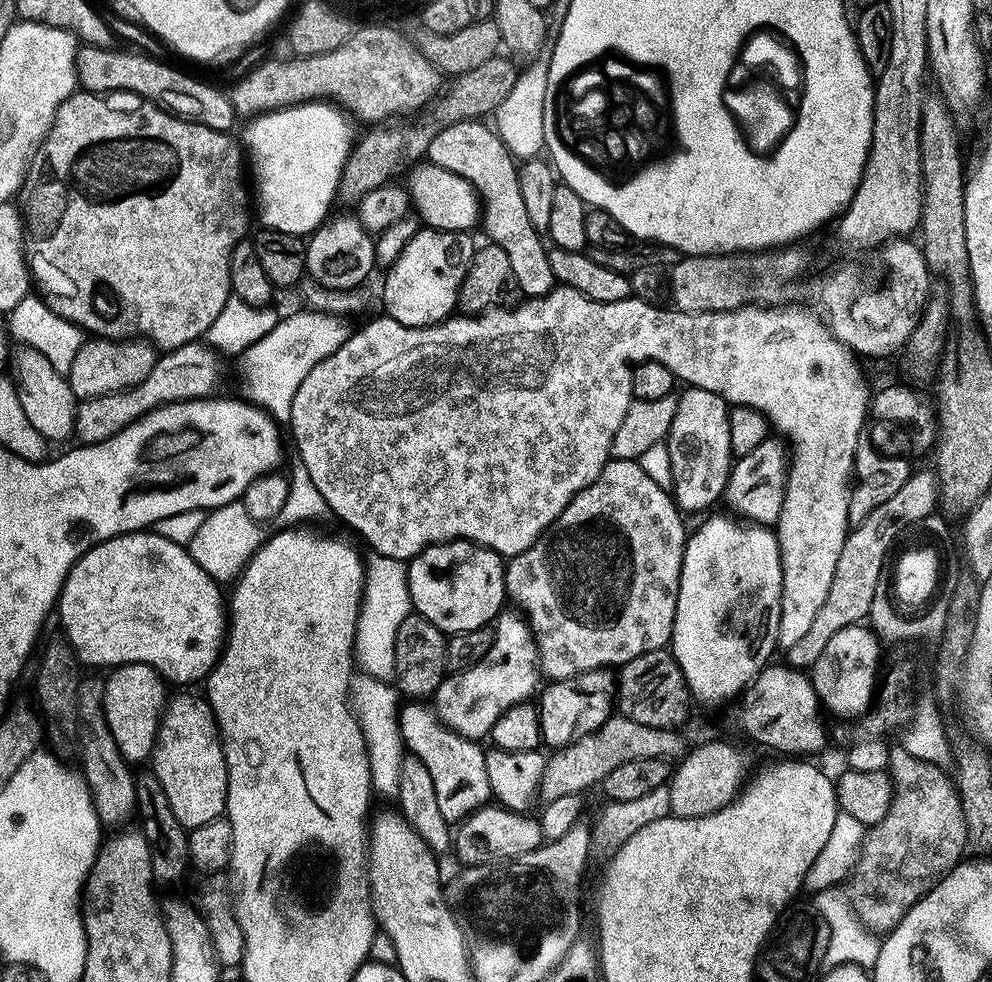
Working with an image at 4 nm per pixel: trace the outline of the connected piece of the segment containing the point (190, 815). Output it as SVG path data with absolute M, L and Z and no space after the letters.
M203 695L176 696L167 701L164 717L160 720L160 729L156 735L156 744L152 747L150 771L156 775L174 818L186 830L206 826L206 822L221 819L228 807L228 767L224 757L224 744L220 741L220 727L216 725L216 715Z

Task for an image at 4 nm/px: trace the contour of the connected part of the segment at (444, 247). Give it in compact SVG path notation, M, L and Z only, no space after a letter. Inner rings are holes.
M421 227L398 254L398 262L387 269L384 280L383 311L407 328L425 328L453 315L458 290L472 261L474 243L468 232L444 232L440 228Z

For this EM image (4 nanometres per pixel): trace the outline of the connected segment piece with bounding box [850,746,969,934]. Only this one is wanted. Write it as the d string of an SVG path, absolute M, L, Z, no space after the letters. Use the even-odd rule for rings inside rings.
M896 746L892 748L886 771L892 779L890 810L882 822L871 825L865 831L860 861L854 871L856 885L850 888L857 917L868 932L873 934L887 934L896 928L898 922L902 922L902 918L927 892L955 871L962 860L960 855L969 843L956 786L941 767L910 754L902 746Z

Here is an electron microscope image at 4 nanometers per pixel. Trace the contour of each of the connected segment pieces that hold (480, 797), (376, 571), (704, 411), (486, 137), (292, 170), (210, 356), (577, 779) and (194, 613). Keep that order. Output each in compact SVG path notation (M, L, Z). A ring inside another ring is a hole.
M408 702L401 707L400 710L400 728L401 734L404 737L404 742L407 748L407 751L411 753L411 755L416 756L419 759L424 760L425 766L427 770L430 772L430 777L432 777L434 782L434 788L437 791L438 796L438 805L441 806L441 812L444 815L445 819L449 822L460 822L464 820L465 817L471 815L472 812L476 811L477 808L481 808L484 805L489 803L490 797L492 795L492 791L490 790L490 782L486 778L486 762L484 761L486 752L485 749L480 749L481 746L475 740L469 740L467 736L464 736L461 732L457 732L455 728L448 727L447 724L444 723L440 718L439 711L435 707L427 708L427 703L424 702Z
M375 554L369 555L369 557L364 566L364 598L360 602L360 613L356 623L354 660L363 675L392 682L396 679L394 638L398 634L398 626L402 626L402 622L413 611L412 599L408 593L408 570L405 561Z
M687 387L677 397L674 419L665 440L670 454L673 503L683 513L698 512L723 497L734 463L730 446L728 402L713 391Z
M462 119L454 125L446 126L430 144L427 159L466 178L466 182L474 186L482 205L482 228L484 224L484 232L488 235L485 237L490 238L491 243L502 246L506 254L510 254L510 266L514 269L514 278L518 278L521 293L528 298L544 296L558 284L550 266L549 249L544 248L545 241L541 233L530 226L530 218L522 203L522 190L518 190L517 161L496 132L482 123L479 119ZM500 196L504 196L506 207L514 209L517 220L516 228L504 228L496 232L496 203Z
M309 102L307 104L292 104L288 108L277 108L275 112L263 113L251 121L252 124L248 128L248 148L246 144L246 152L250 157L250 168L257 172L260 177L256 180L256 188L254 184L254 204L260 207L260 220L265 229L274 232L285 232L286 234L294 234L295 236L307 237L316 231L325 221L329 219L330 212L328 207L333 206L336 199L336 187L339 184L340 175L343 172L343 166L347 161L349 154L352 152L354 145L354 135L352 136L353 121L337 105L331 102Z
M204 342L187 344L181 348L174 348L165 351L156 361L156 365L146 374L142 382L138 382L132 388L123 390L108 390L103 394L92 394L81 399L76 405L76 427L74 436L80 444L97 444L106 442L114 434L118 434L126 426L130 426L138 418L142 418L148 412L153 412L155 408L162 407L163 404L181 404L183 400L202 400L213 395L216 383L220 380L220 360L215 348Z
M623 714L612 715L591 734L566 748L557 749L545 761L538 798L549 804L557 798L575 796L594 784L603 783L606 774L625 762L640 760L680 760L687 755L688 745L679 731L645 726Z
M155 530L124 532L120 536L111 536L100 544L93 544L72 565L58 597L60 628L64 631L62 636L68 647L72 649L73 657L81 665L83 665L82 663L93 664L96 668L111 670L122 664L149 664L168 682L173 680L176 684L192 684L195 680L203 681L215 666L217 658L220 657L220 650L226 635L226 600L225 597L220 597L220 588L221 585L212 580L210 574L206 574L206 570L202 570L202 566L198 566L198 562L194 562L194 558L185 545L170 542L170 538L162 538Z

